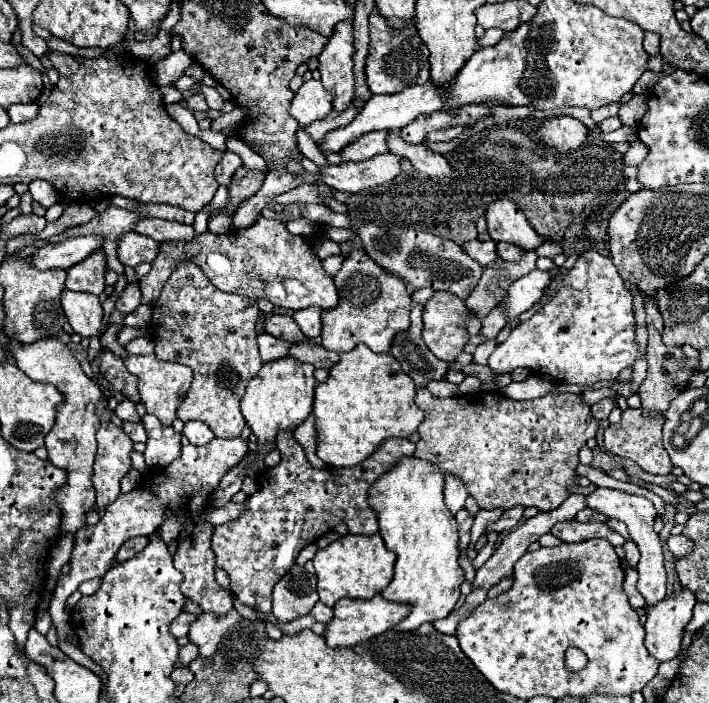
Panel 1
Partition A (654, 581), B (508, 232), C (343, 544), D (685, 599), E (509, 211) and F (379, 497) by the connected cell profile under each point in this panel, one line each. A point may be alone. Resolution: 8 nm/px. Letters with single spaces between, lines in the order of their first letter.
A
B E
C
D
F

